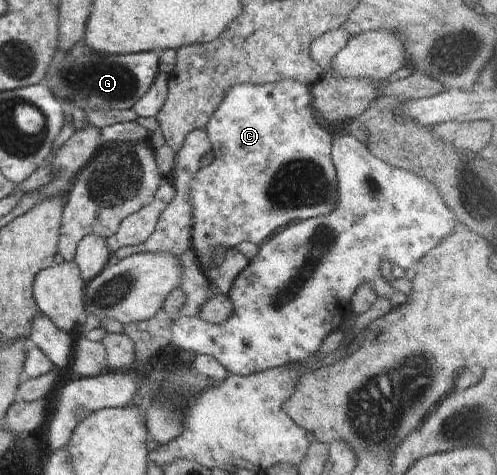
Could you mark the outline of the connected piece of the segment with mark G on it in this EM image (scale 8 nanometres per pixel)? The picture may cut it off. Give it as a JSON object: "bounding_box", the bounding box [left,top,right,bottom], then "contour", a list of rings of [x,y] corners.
{"bounding_box":[40,42,159,111],"contour":[[[77,42],[68,52],[55,52],[40,84],[49,88],[63,104],[71,105],[71,110],[119,111],[132,109],[139,98],[146,94],[159,72],[159,52],[107,55],[96,52],[83,42]]]}

